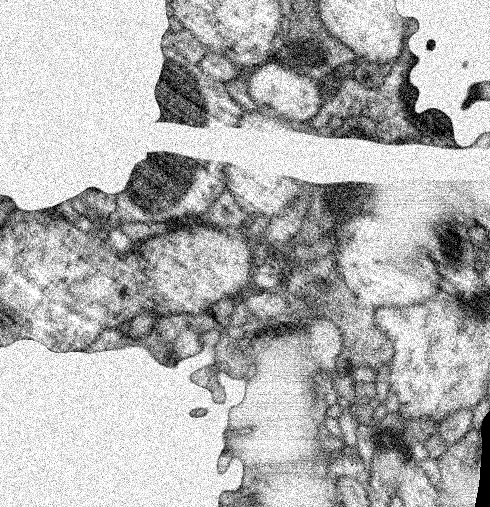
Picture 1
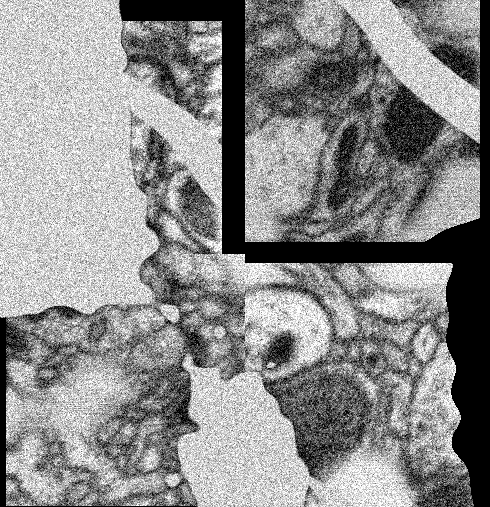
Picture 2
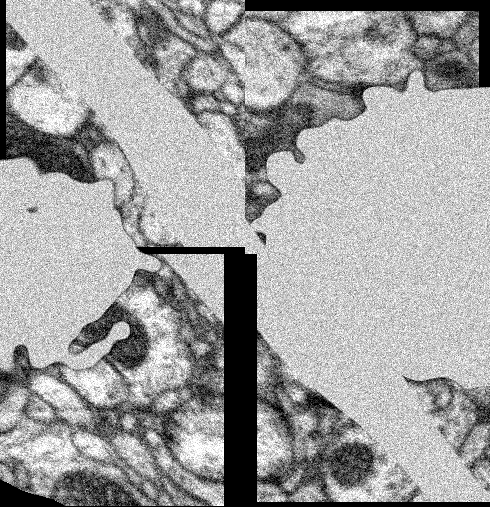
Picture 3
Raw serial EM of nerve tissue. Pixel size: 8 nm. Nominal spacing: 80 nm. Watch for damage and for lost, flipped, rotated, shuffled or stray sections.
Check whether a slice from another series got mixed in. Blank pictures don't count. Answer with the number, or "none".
none

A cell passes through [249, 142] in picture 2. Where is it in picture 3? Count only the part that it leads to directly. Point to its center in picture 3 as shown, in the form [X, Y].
[253, 67]

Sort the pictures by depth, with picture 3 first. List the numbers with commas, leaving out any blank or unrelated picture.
3, 2, 1

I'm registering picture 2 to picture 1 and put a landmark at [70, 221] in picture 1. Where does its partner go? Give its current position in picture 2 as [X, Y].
[151, 137]

